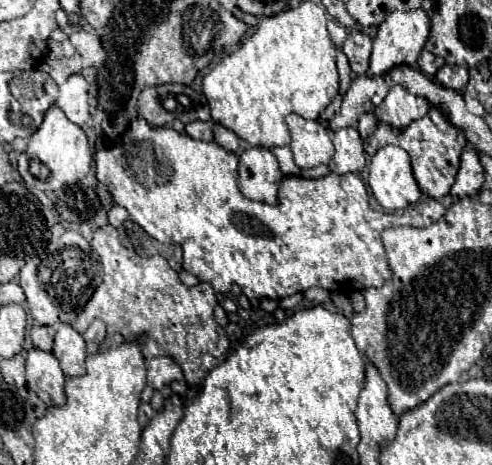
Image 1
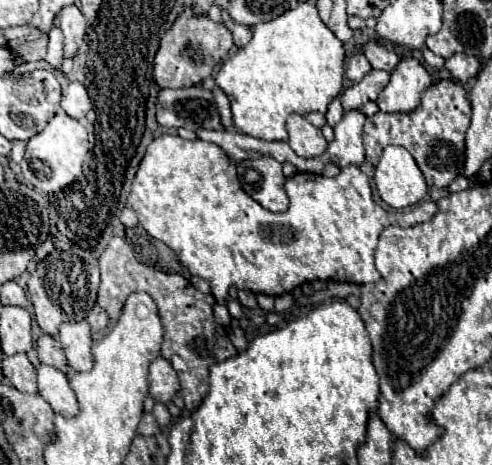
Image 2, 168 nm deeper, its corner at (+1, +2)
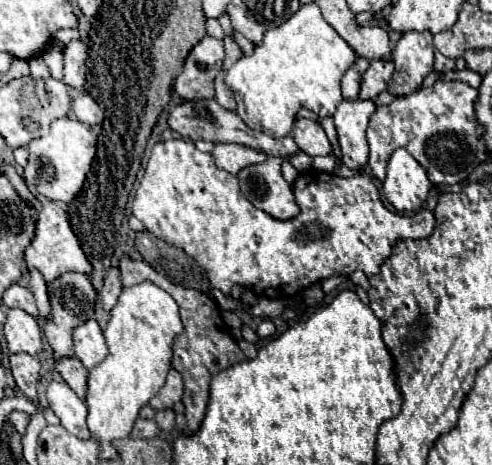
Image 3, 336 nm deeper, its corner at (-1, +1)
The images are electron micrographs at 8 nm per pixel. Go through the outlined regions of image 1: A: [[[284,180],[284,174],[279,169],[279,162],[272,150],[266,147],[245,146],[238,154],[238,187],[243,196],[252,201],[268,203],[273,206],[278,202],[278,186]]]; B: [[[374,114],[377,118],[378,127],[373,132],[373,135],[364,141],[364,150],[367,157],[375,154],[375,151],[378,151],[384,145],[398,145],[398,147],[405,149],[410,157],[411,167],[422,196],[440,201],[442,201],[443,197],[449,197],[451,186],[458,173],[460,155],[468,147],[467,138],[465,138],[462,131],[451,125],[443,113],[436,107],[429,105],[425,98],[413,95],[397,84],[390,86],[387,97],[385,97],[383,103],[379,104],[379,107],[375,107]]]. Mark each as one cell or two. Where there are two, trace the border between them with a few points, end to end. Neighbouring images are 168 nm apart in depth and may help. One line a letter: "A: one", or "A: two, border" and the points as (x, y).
A: one
B: two, border (431, 106), (422, 116), (416, 118), (402, 129), (392, 128), (383, 122), (378, 124)

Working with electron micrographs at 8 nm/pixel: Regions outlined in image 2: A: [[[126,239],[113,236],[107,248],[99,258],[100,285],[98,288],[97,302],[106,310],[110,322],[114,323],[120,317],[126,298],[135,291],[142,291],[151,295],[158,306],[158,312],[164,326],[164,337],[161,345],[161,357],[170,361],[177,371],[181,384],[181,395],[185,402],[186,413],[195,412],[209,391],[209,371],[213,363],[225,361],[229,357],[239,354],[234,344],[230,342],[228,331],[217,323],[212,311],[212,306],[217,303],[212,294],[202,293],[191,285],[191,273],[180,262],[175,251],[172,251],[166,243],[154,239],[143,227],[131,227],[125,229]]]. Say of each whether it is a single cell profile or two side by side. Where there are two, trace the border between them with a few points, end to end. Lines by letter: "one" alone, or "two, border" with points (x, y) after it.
A: two, border (126, 238), (134, 255), (144, 264), (164, 272), (175, 272), (188, 280)

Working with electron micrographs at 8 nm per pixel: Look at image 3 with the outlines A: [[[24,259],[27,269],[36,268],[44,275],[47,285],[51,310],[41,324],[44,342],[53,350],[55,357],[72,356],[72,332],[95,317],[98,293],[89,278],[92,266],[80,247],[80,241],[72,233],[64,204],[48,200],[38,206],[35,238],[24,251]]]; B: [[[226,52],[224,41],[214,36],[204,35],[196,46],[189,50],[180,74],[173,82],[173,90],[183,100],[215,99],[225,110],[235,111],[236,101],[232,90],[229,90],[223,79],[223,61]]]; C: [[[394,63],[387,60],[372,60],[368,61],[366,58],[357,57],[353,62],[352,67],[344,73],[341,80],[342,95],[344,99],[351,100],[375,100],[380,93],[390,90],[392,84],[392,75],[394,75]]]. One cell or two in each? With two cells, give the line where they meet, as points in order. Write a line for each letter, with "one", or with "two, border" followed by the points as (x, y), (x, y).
A: two, border (88, 275), (82, 271), (65, 271), (47, 285)
B: two, border (222, 72), (213, 80), (215, 98)
C: two, border (369, 61), (367, 68), (361, 75), (358, 98)

